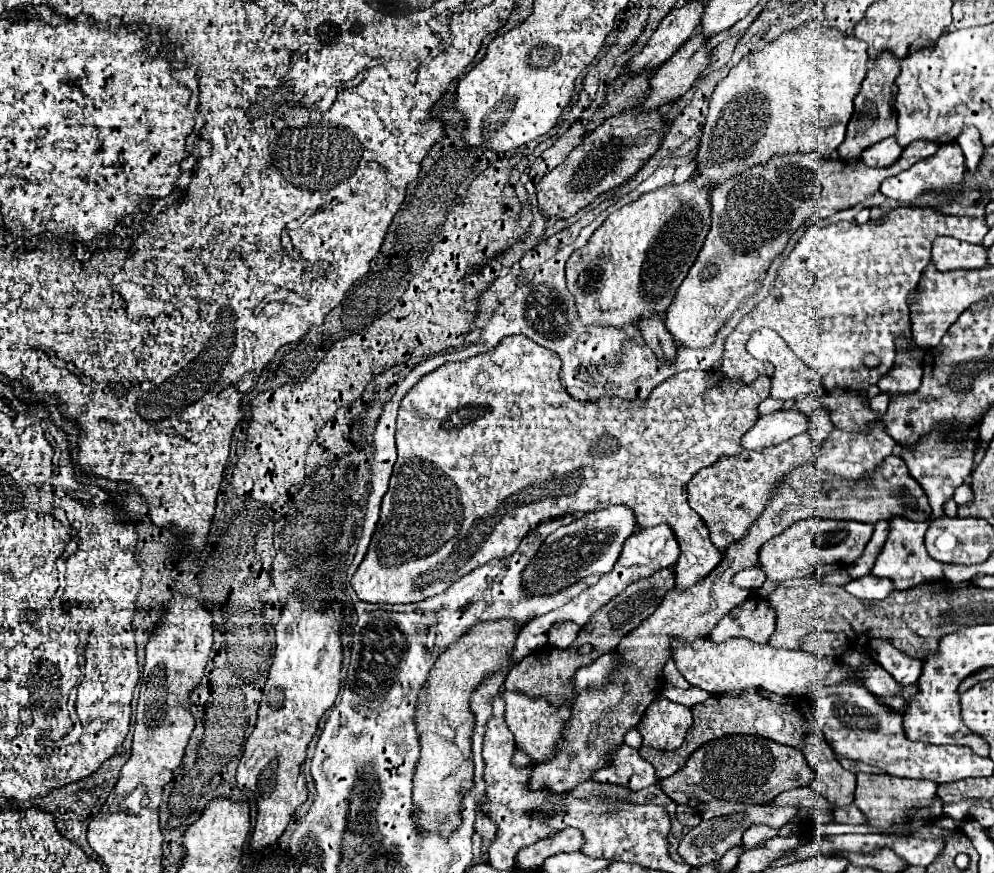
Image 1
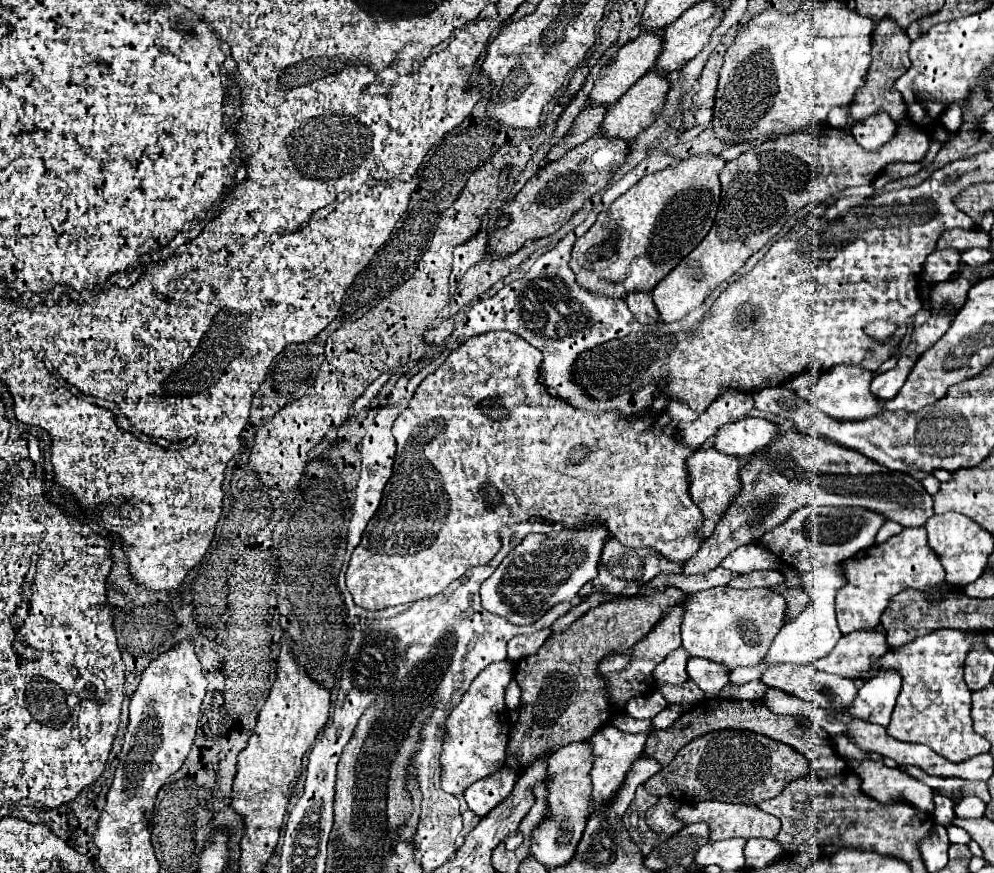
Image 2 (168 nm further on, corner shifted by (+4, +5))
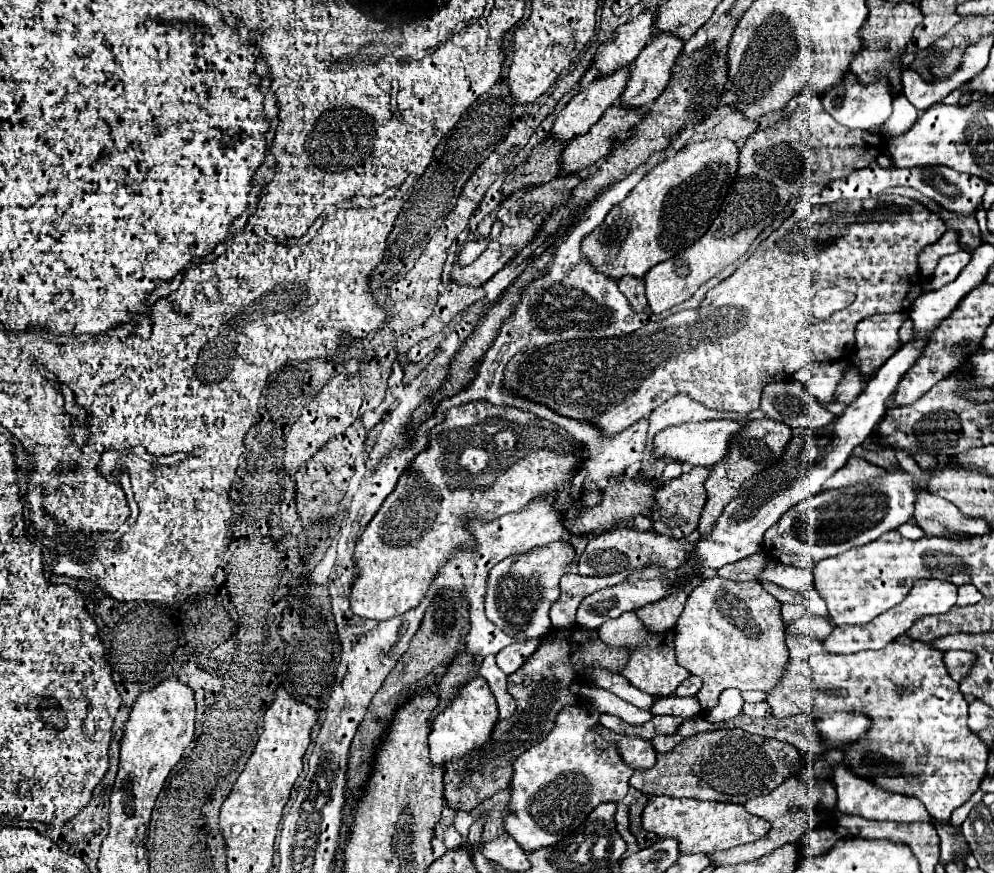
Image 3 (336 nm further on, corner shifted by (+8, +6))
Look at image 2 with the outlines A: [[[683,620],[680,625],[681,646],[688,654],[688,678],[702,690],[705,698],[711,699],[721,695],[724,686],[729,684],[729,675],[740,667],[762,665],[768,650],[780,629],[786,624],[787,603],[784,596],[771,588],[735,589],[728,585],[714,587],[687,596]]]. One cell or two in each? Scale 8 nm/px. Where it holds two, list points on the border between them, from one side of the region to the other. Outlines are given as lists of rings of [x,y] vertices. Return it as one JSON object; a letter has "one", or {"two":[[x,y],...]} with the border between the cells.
{"A":{"two":[[689,658],[699,656],[713,660],[721,664],[729,672]]}}

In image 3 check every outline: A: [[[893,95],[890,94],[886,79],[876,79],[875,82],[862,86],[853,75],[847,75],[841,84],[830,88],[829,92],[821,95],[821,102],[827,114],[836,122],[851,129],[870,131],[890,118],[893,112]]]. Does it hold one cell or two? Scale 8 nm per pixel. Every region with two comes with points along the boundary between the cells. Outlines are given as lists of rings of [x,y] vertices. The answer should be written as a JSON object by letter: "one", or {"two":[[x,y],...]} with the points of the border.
{"A":"one"}

